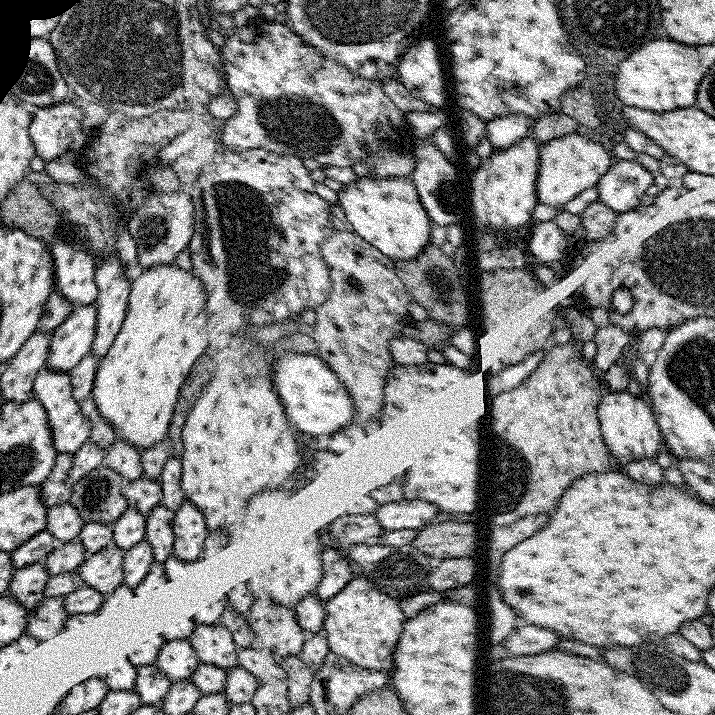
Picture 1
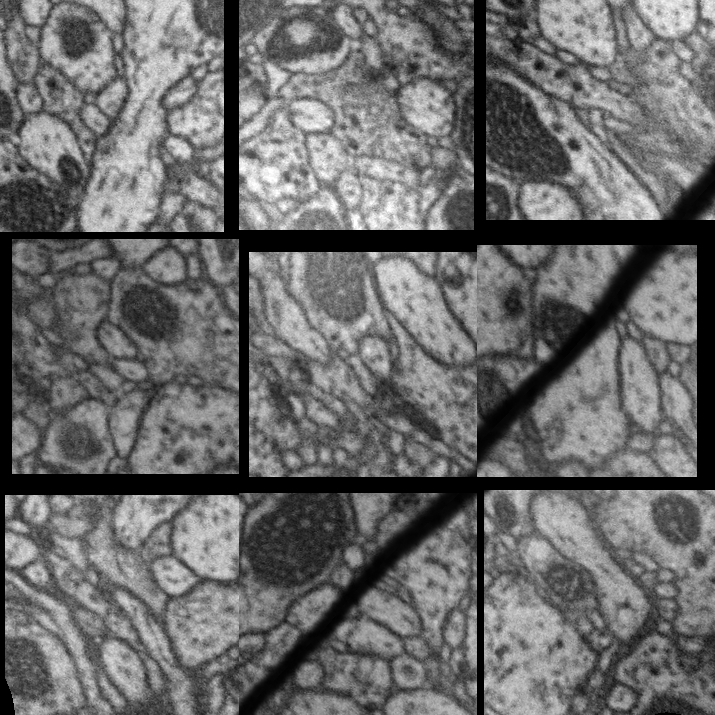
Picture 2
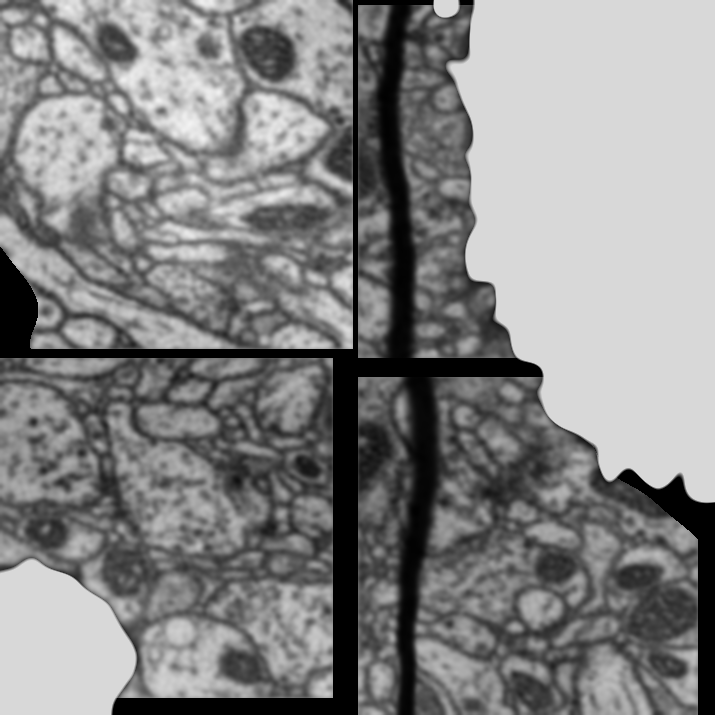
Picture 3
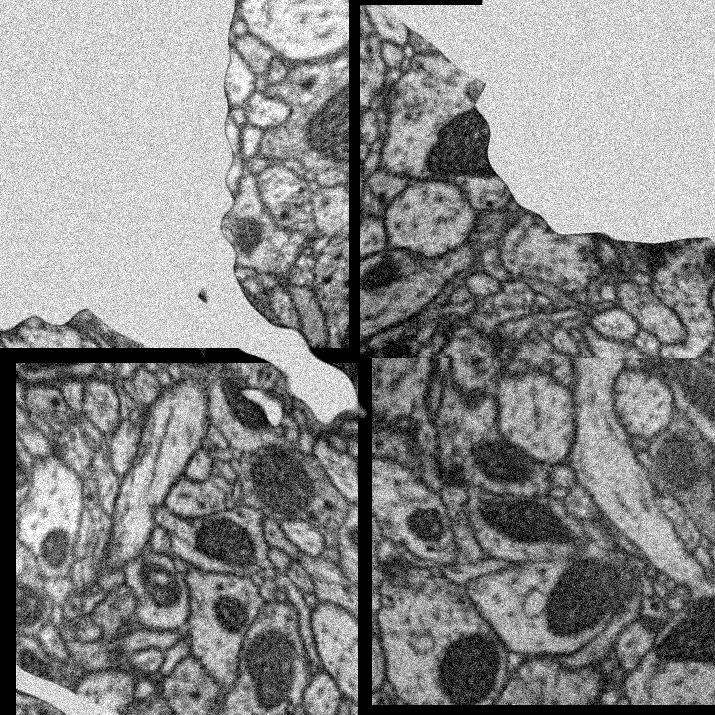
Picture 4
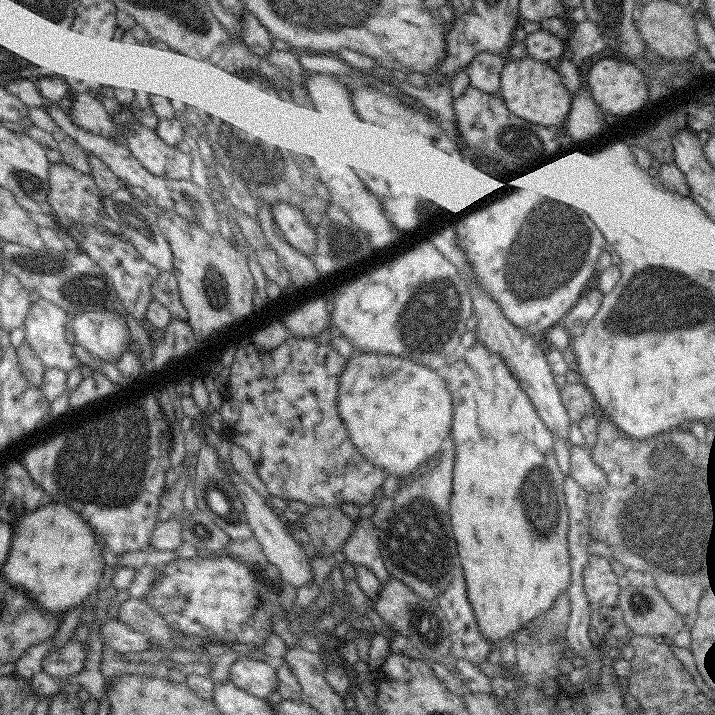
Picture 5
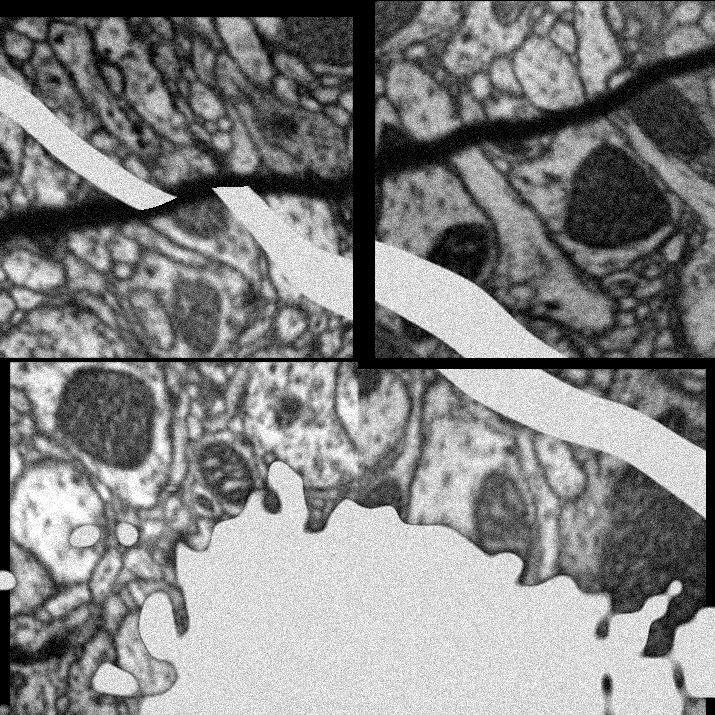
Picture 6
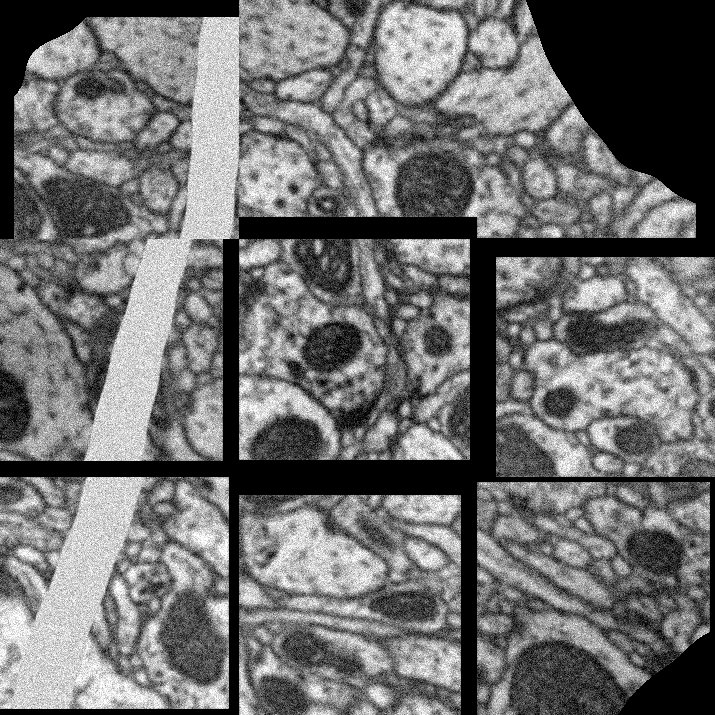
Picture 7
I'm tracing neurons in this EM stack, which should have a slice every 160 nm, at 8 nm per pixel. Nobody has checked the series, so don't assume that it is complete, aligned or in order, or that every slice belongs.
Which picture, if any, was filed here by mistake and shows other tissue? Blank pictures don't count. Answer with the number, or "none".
1

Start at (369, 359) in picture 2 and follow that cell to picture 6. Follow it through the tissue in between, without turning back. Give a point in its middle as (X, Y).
(289, 326)

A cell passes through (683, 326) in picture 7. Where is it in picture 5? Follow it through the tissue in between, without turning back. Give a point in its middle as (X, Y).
(44, 326)

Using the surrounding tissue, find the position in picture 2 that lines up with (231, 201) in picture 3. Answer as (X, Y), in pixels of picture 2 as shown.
(655, 169)

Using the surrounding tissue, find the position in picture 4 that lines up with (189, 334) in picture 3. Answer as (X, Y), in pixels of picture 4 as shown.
(711, 486)

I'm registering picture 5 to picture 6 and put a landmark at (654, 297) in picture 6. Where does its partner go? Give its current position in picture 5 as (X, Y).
(569, 352)

